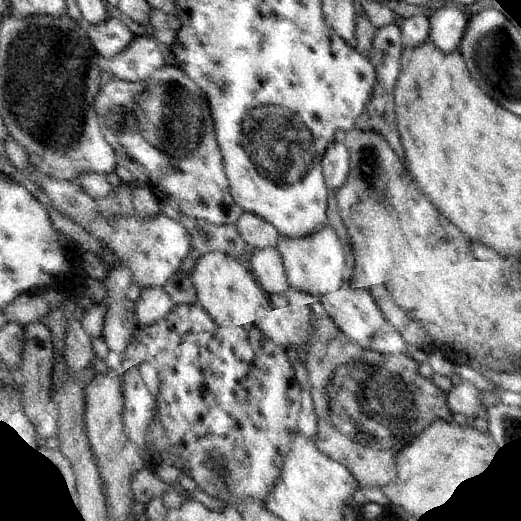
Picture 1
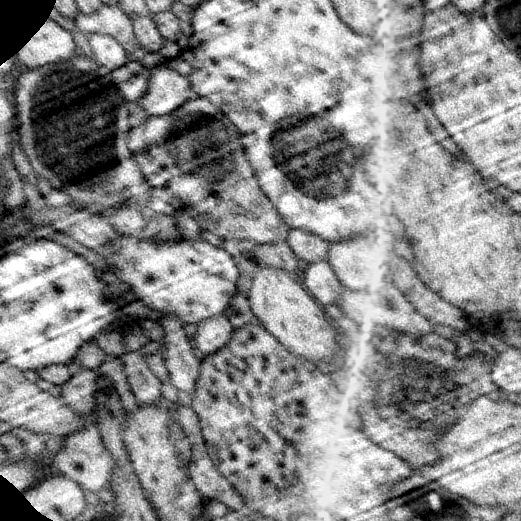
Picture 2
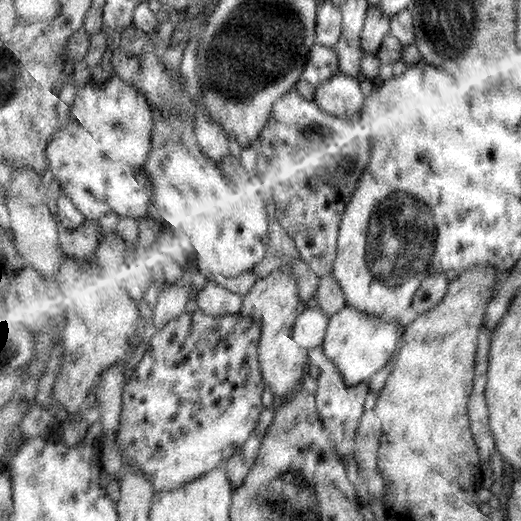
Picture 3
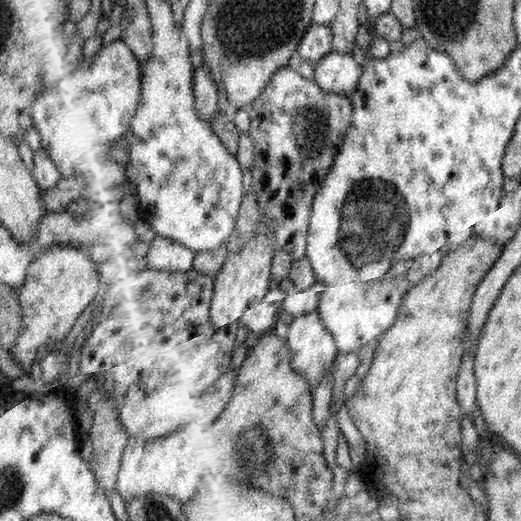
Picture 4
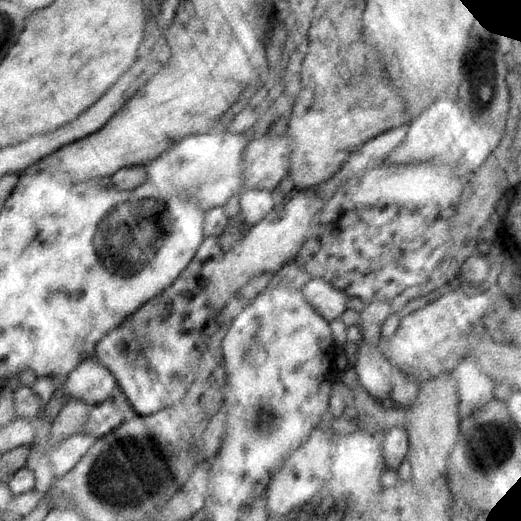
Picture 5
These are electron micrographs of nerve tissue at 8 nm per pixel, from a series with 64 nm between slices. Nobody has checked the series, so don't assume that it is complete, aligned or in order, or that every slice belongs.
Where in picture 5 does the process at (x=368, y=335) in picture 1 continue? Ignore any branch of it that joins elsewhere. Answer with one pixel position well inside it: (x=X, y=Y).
(x=263, y=162)

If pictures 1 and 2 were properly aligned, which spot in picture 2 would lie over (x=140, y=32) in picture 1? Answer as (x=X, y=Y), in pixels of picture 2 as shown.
(x=160, y=69)

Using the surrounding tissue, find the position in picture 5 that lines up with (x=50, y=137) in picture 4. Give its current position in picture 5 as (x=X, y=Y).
(x=376, y=474)

